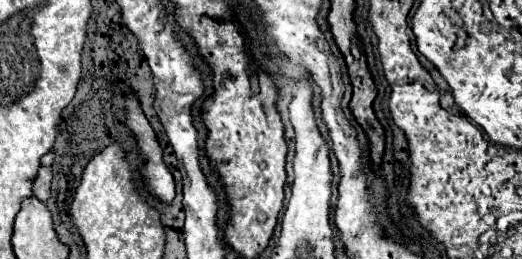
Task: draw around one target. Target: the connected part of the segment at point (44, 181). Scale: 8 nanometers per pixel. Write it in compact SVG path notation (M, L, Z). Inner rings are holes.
M40 167L36 183L34 183L34 197L40 201L48 201L50 185L52 185L52 167Z

